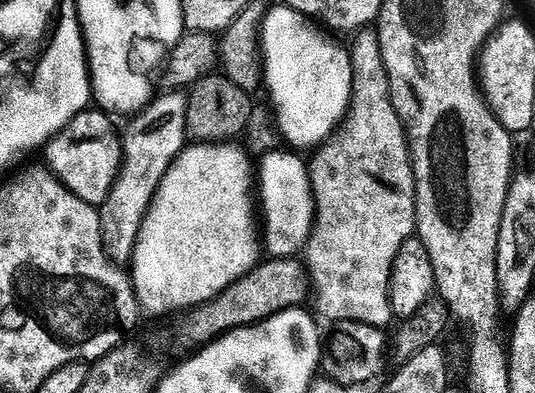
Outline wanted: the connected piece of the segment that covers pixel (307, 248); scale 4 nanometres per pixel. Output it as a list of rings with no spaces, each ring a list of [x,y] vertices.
[[[365,30],[353,40],[356,41],[350,44],[354,74],[352,107],[334,139],[316,154],[316,161],[310,164],[315,220],[302,251],[302,264],[310,281],[311,299],[316,299],[314,312],[321,321],[356,321],[384,330],[394,320],[392,277],[396,259],[400,257],[404,243],[417,235],[416,174],[408,132],[398,118],[398,110],[394,110],[392,105],[390,78],[382,62],[379,35]]]

